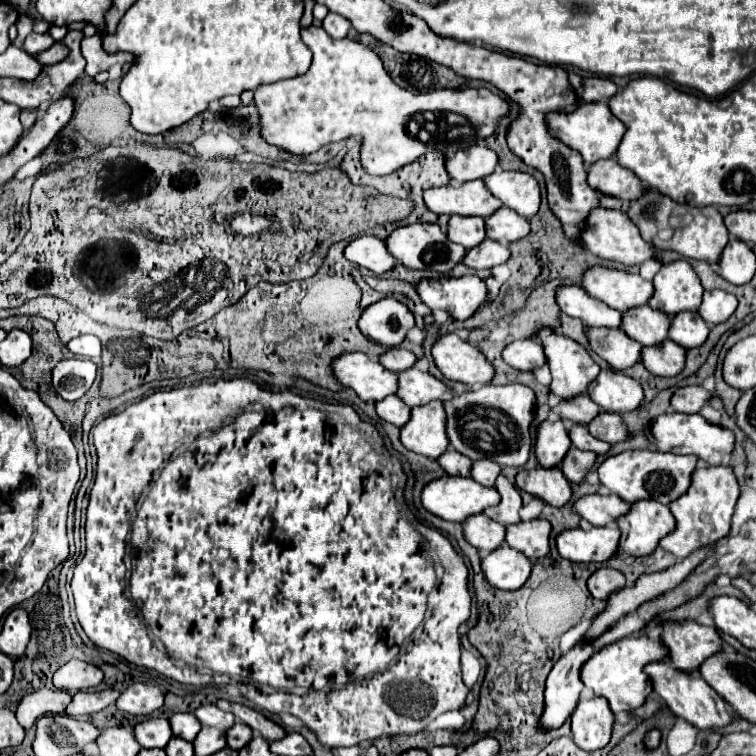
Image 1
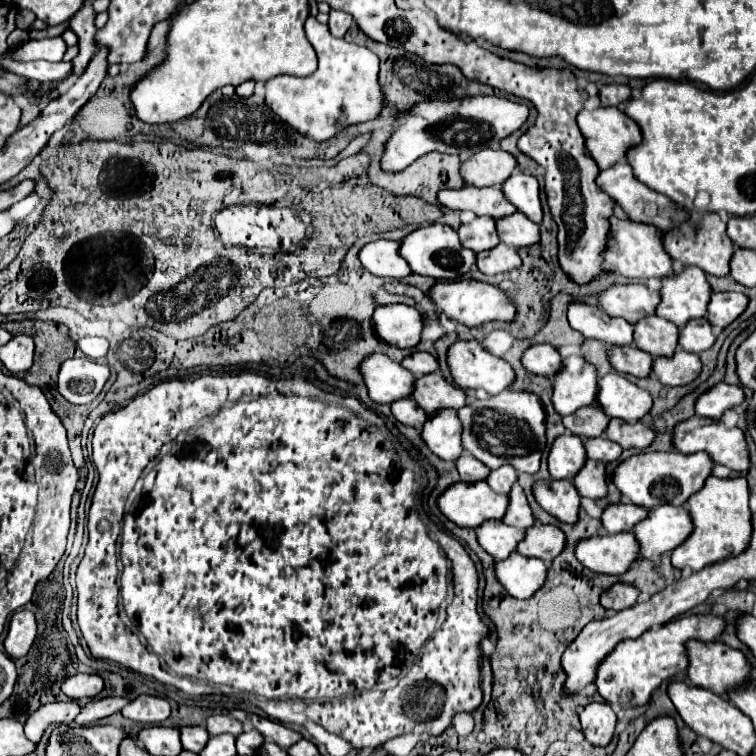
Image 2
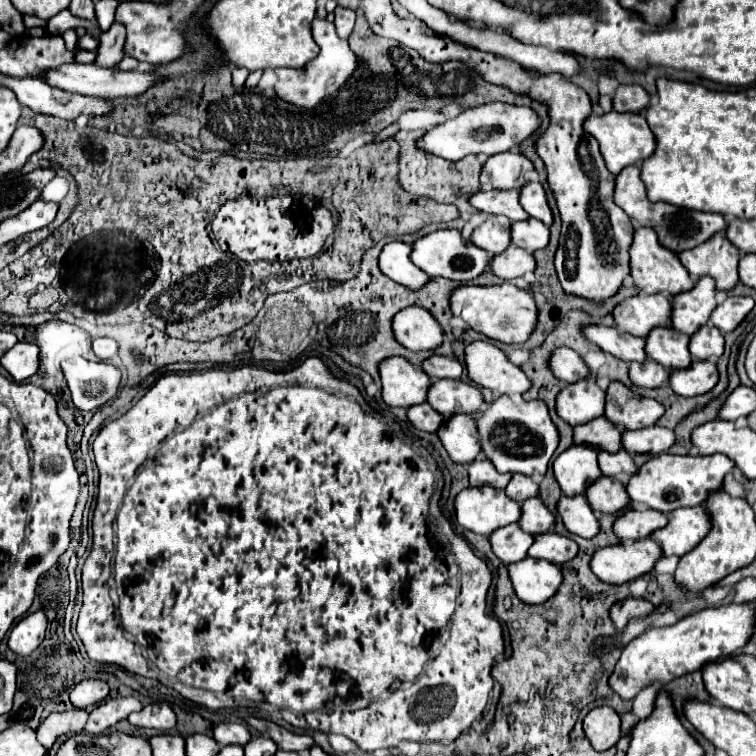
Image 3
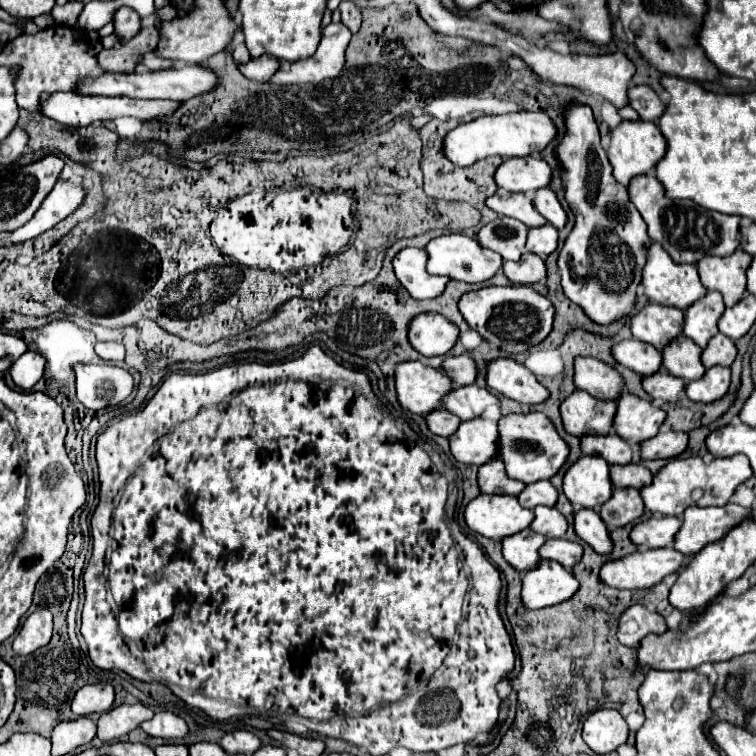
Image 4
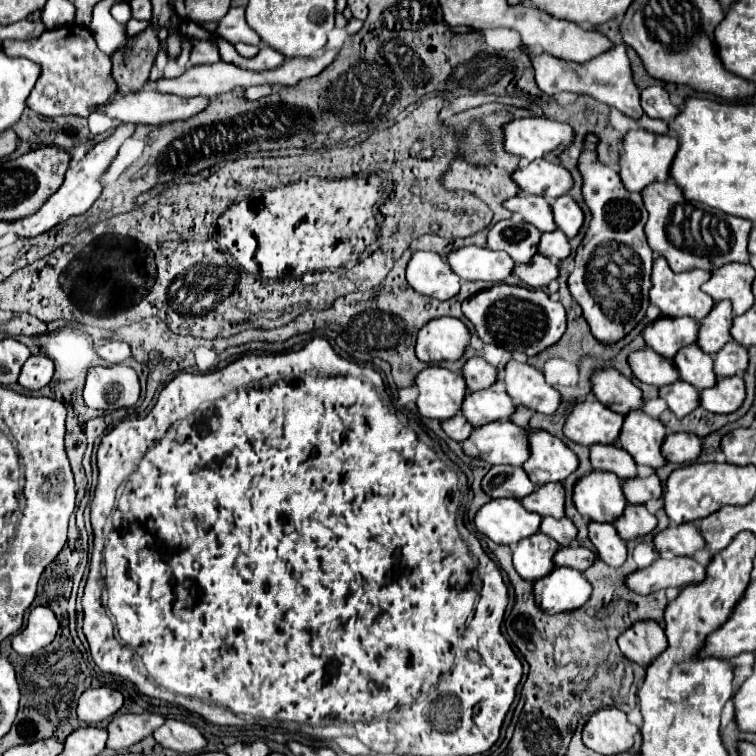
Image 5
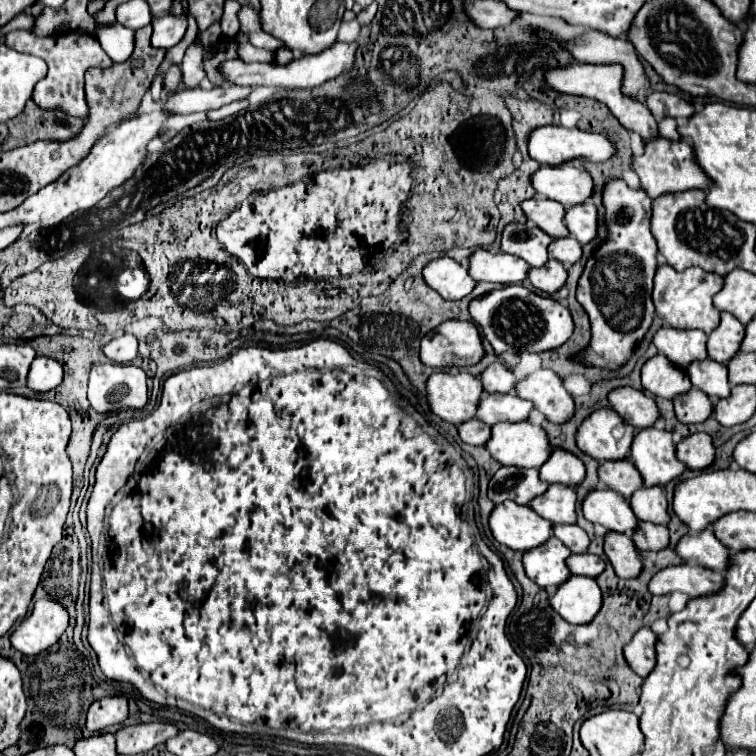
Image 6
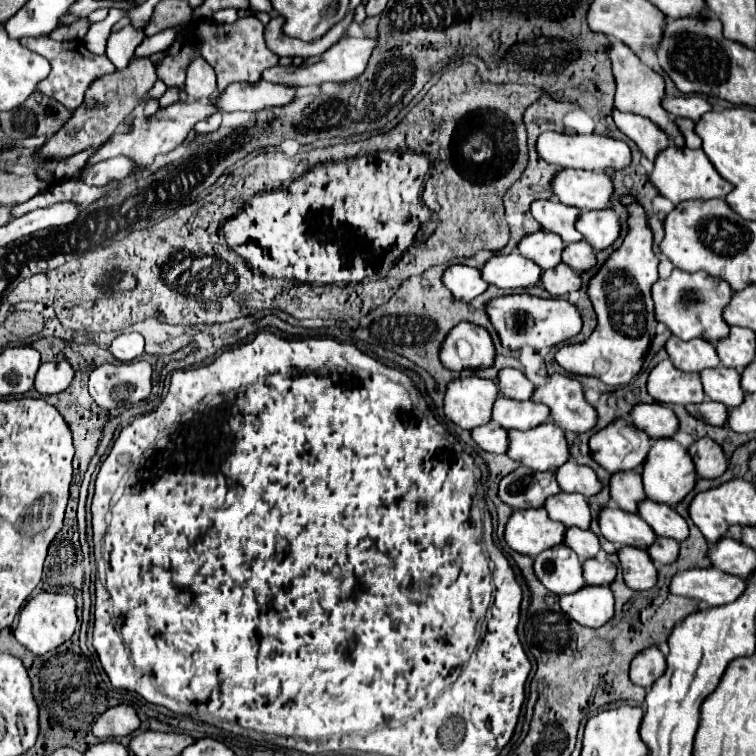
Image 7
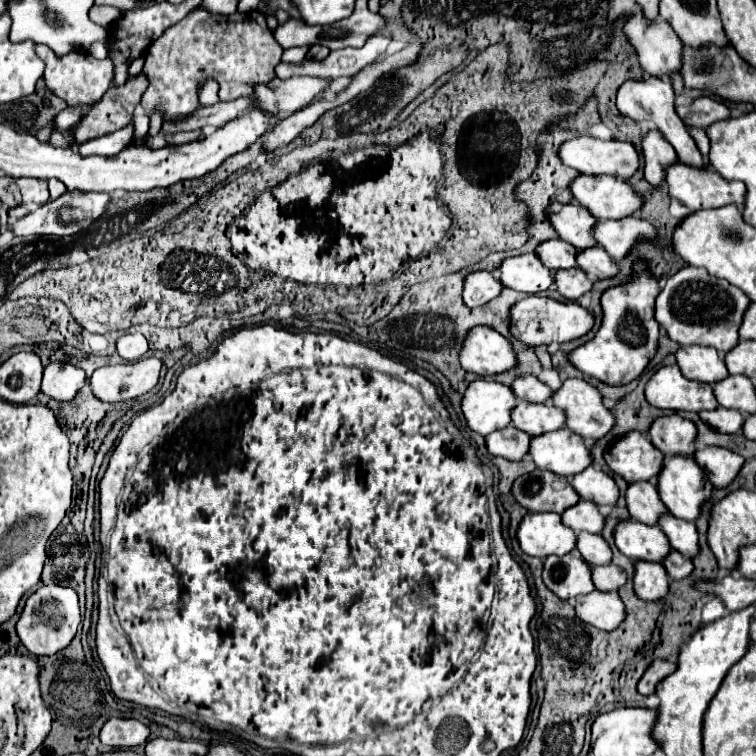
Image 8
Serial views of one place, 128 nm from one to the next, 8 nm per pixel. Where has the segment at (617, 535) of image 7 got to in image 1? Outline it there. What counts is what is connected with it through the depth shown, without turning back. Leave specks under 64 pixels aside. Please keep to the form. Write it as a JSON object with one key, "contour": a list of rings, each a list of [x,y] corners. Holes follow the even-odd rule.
{"contour":[[[562,420],[540,424],[536,440],[536,456],[542,468],[558,468],[570,446],[572,442],[570,436],[566,436]]]}

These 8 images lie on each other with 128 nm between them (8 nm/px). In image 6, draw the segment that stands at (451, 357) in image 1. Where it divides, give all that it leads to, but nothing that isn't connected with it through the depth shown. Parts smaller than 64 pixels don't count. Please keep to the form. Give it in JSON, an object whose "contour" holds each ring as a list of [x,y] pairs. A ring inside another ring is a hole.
{"contour":[[[538,370],[518,382],[516,392],[524,400],[532,400],[536,408],[554,424],[566,424],[574,418],[576,406],[566,392],[562,378],[552,370]]]}

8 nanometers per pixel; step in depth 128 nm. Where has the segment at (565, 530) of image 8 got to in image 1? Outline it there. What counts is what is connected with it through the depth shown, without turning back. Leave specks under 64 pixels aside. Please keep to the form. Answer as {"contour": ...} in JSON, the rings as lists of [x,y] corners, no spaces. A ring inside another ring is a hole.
{"contour":[[[444,476],[424,488],[422,504],[442,520],[464,522],[474,514],[482,514],[490,506],[498,506],[500,494],[494,488],[476,484],[472,478]]]}

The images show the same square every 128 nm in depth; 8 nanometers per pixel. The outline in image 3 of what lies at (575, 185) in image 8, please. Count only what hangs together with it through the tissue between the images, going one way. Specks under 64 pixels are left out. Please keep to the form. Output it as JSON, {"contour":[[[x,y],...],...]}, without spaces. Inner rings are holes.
{"contour":[[[504,152],[490,156],[482,168],[482,190],[520,190],[526,184],[524,174],[534,170],[534,164],[520,152]]]}

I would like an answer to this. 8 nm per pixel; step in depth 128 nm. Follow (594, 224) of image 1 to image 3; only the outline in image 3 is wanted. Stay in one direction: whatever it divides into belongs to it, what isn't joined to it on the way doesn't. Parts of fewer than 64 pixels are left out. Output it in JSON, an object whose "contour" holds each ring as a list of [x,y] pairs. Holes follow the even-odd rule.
{"contour":[[[636,228],[636,236],[634,236],[634,242],[632,242],[630,256],[632,256],[632,272],[630,274],[636,282],[636,286],[646,294],[666,292],[670,296],[676,296],[676,294],[692,290],[694,284],[696,284],[690,278],[688,270],[682,266],[680,258],[658,242],[656,232],[652,232],[652,228]]]}

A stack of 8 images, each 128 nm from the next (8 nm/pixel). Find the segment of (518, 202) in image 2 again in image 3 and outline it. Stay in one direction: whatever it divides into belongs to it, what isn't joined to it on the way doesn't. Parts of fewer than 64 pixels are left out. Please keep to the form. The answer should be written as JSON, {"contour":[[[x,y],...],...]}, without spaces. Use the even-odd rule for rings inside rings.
{"contour":[[[528,182],[520,190],[520,204],[532,218],[544,222],[546,226],[552,226],[554,216],[552,216],[552,210],[550,210],[548,200],[546,200],[546,192],[544,192],[540,182]]]}

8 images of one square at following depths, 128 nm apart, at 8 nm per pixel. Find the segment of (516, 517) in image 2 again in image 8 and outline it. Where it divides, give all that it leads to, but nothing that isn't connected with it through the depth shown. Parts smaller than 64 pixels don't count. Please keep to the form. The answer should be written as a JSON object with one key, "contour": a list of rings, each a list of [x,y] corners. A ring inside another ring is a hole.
{"contour":[[[580,532],[576,548],[584,556],[584,560],[592,566],[604,566],[604,564],[610,564],[610,560],[612,560],[612,550],[602,536]]]}

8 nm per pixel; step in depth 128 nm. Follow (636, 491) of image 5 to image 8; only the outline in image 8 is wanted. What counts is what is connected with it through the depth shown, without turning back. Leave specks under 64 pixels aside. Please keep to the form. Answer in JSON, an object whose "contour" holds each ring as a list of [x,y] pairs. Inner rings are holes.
{"contour":[[[662,516],[660,518],[660,528],[668,536],[670,544],[674,550],[678,550],[686,558],[696,558],[698,556],[698,532],[694,524],[688,524],[686,520],[676,520],[674,516]]]}

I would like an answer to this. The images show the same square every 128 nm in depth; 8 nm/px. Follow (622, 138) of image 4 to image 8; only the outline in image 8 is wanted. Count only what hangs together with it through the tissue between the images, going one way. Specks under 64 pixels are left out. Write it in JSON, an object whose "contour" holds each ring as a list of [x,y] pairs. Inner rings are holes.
{"contour":[[[676,162],[674,168],[668,168],[666,182],[670,196],[678,198],[692,212],[704,208],[720,206],[744,206],[746,186],[742,182],[728,182],[716,170],[706,166],[704,170]]]}

